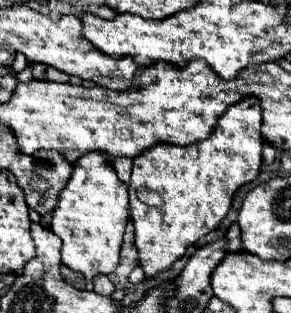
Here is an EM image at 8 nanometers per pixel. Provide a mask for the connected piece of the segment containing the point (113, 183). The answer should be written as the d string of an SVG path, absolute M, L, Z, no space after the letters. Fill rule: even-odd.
M96 151L74 163L72 177L60 193L58 207L52 211L50 231L62 239L62 261L68 269L86 277L86 290L93 291L96 275L108 275L118 267L124 227L128 223L128 185L124 185L110 161Z

